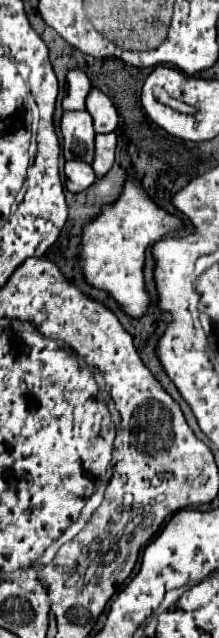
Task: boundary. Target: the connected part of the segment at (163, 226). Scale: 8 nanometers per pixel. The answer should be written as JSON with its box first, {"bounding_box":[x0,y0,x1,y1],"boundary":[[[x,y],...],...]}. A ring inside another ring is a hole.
{"bounding_box":[80,179,182,317],"boundary":[[[128,179],[120,199],[114,205],[104,207],[102,215],[84,227],[80,267],[86,281],[92,287],[106,289],[132,317],[144,315],[150,303],[142,275],[144,251],[148,245],[162,239],[168,231],[180,227],[182,223],[178,217],[162,211],[144,191],[140,191],[140,183],[136,183],[136,179]]]}

